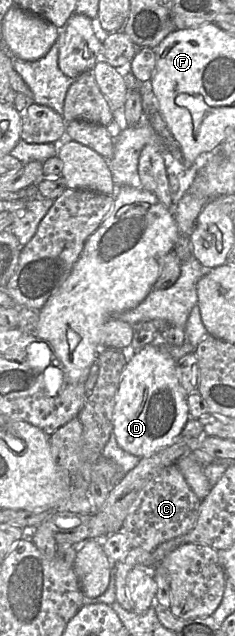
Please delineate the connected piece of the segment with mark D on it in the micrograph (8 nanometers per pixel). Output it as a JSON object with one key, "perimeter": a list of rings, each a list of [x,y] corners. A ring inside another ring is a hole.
{"perimeter":[[[153,343],[145,345],[126,364],[115,396],[112,421],[118,445],[143,458],[173,444],[190,418],[186,395],[172,356]]]}

